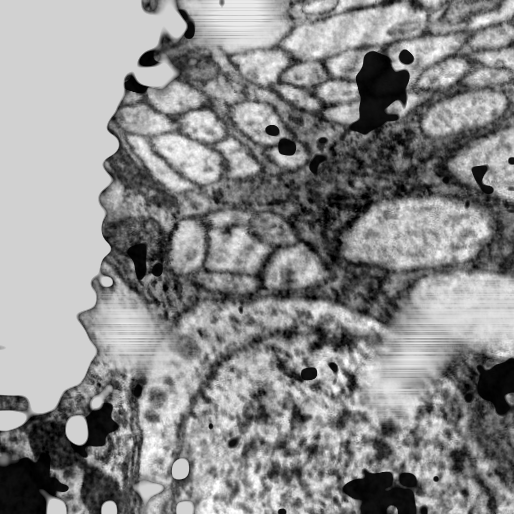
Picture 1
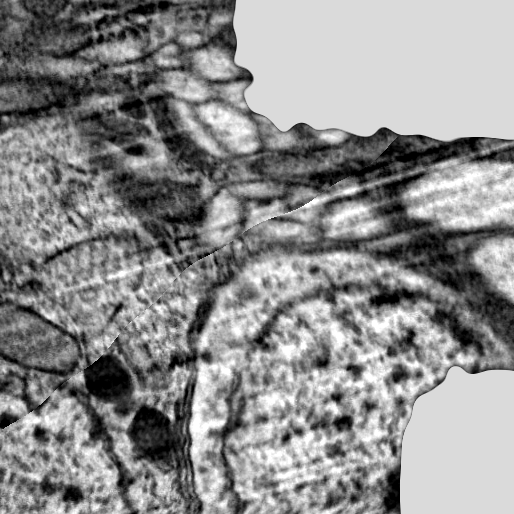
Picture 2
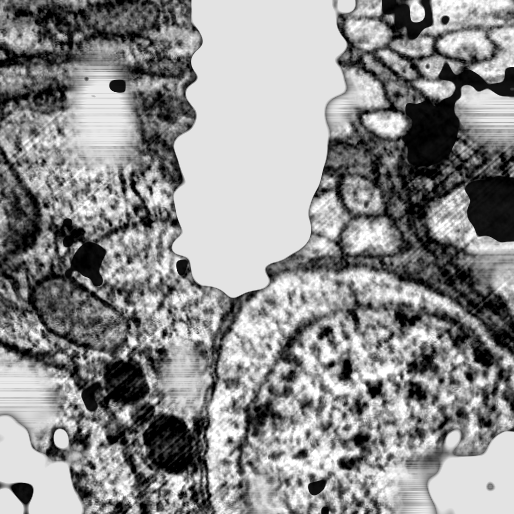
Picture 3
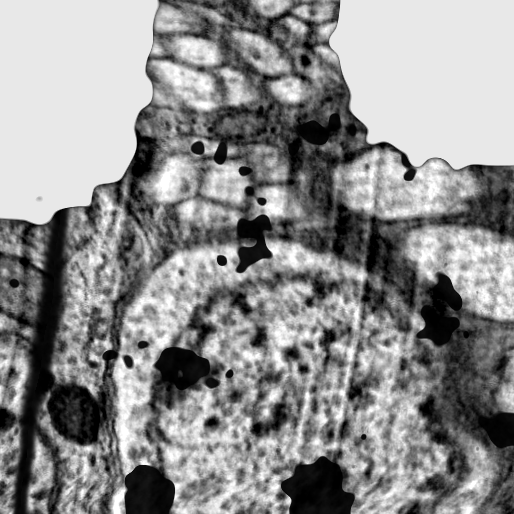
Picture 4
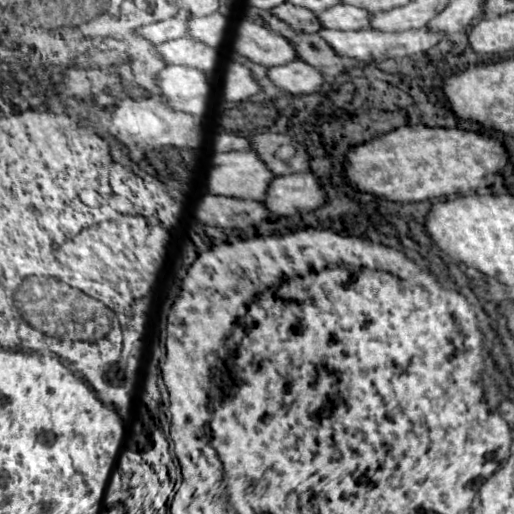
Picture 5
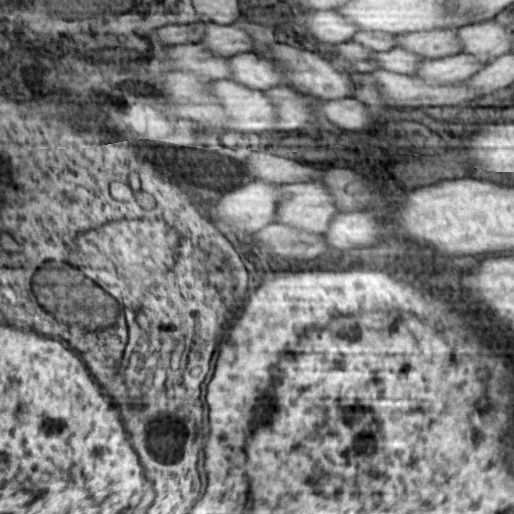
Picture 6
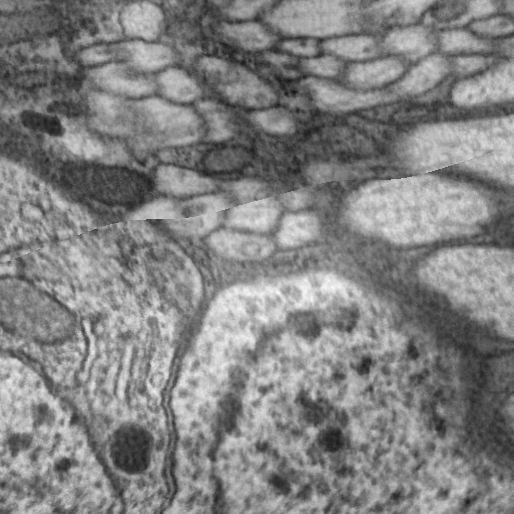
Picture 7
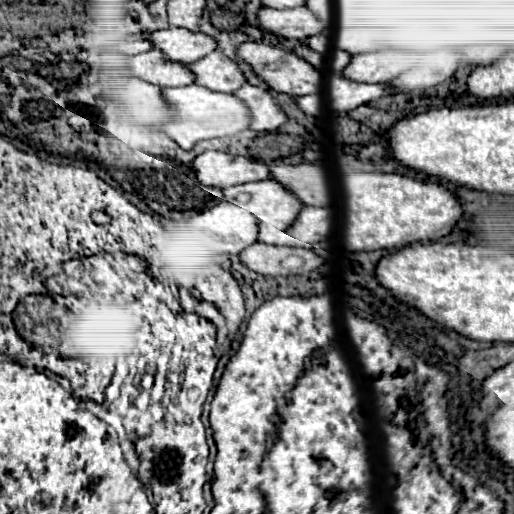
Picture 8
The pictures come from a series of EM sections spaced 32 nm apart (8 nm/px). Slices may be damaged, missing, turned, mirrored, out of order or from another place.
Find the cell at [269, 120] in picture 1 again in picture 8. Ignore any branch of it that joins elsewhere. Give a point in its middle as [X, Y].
[288, 74]

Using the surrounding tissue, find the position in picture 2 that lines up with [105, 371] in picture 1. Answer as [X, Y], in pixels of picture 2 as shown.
[164, 309]

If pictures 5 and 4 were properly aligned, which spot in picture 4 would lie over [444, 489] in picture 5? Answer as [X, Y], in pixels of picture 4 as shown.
[380, 512]

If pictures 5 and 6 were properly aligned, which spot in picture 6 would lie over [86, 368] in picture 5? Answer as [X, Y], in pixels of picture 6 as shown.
[93, 360]

